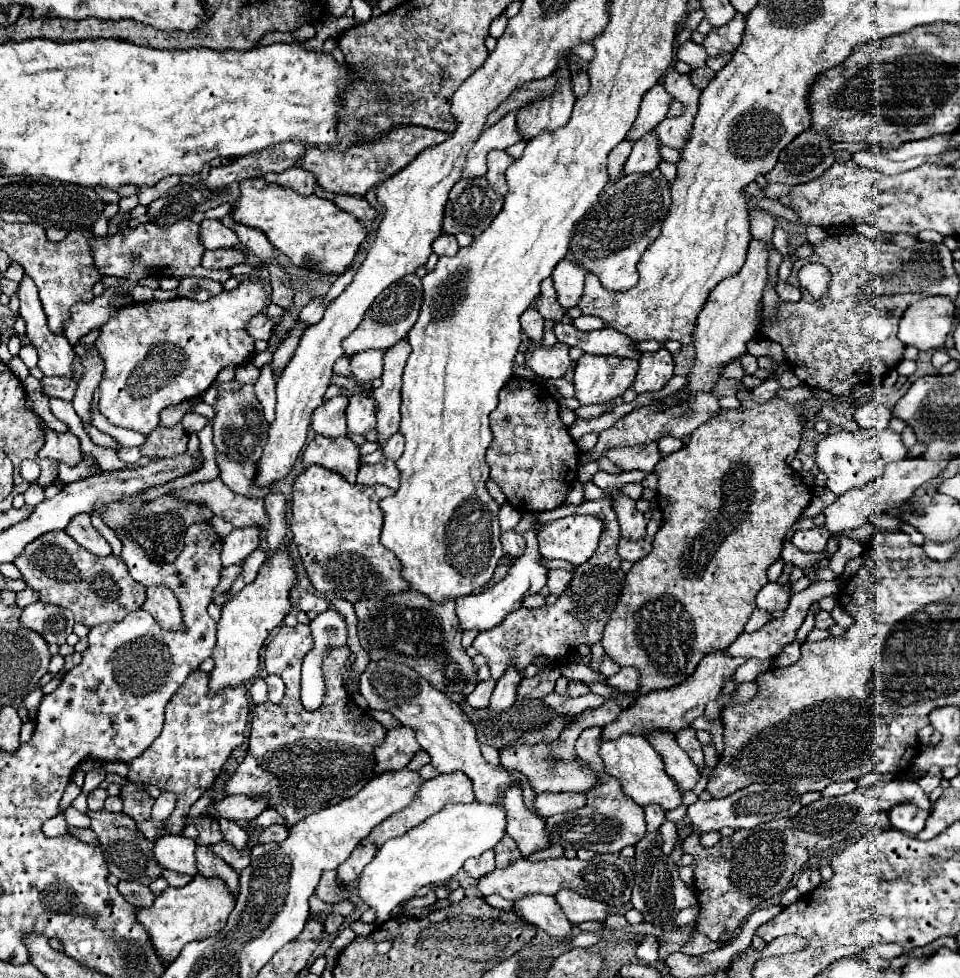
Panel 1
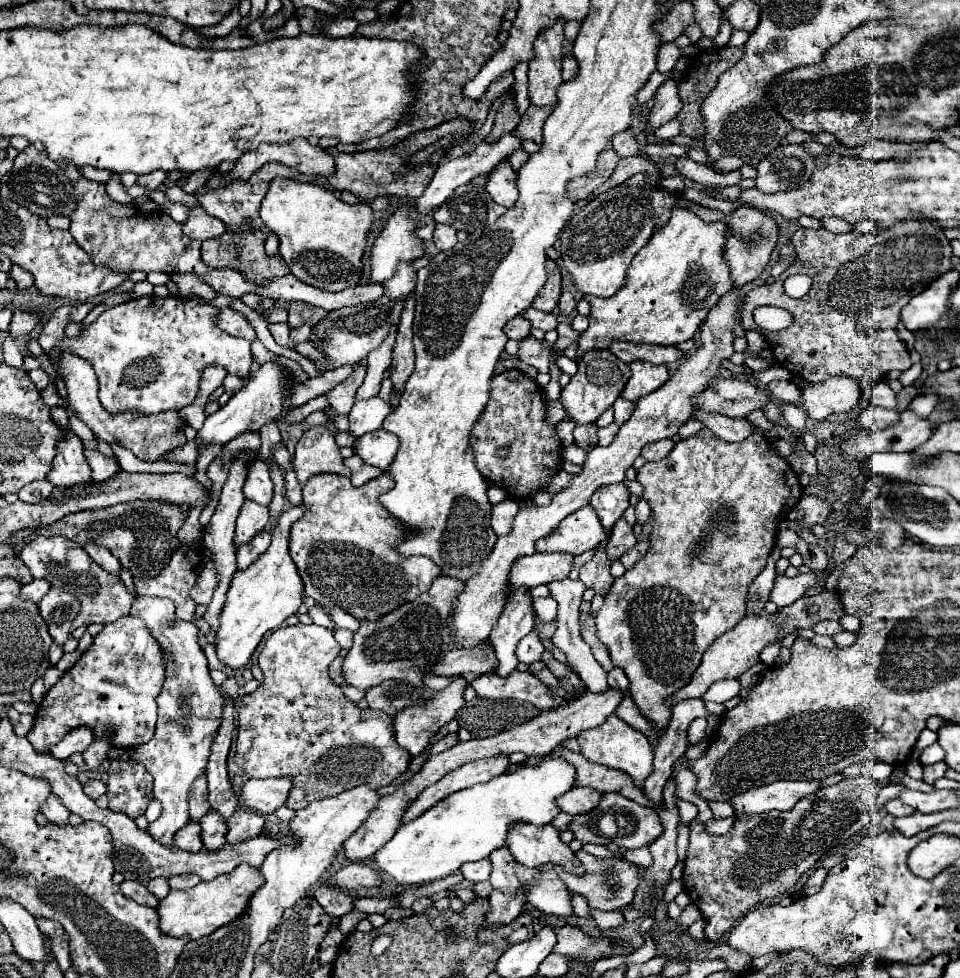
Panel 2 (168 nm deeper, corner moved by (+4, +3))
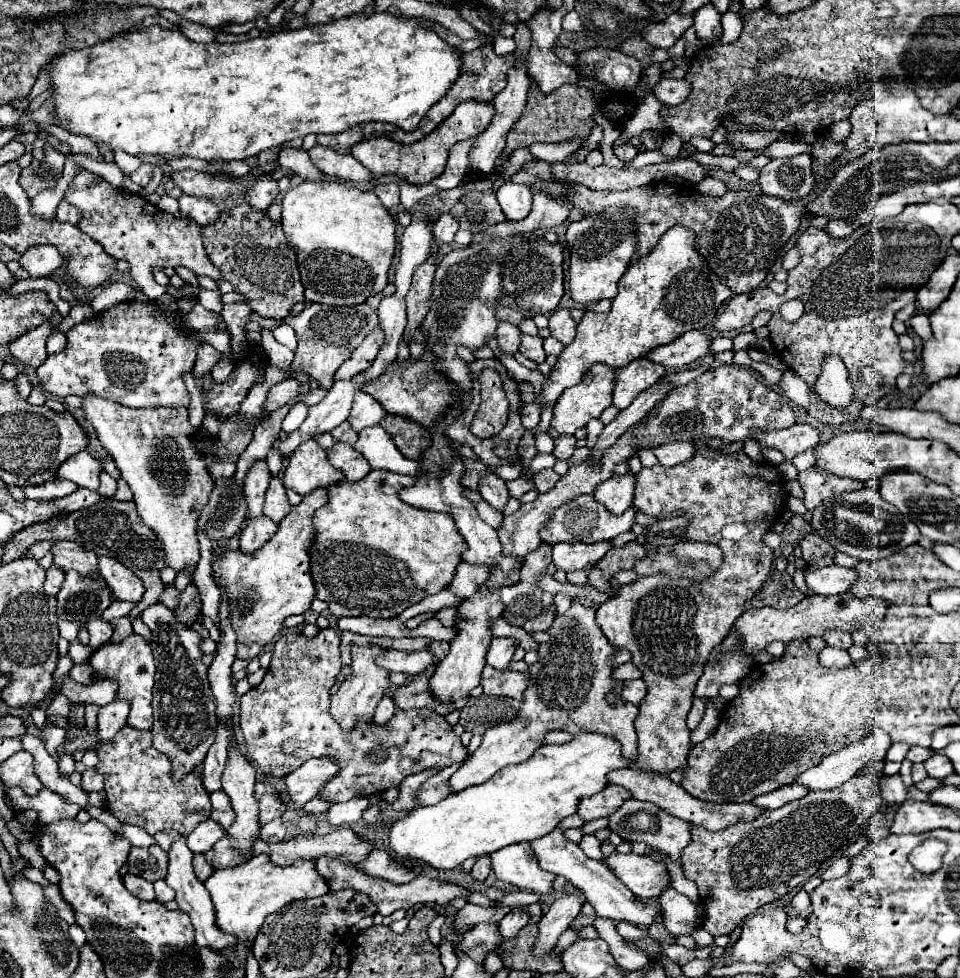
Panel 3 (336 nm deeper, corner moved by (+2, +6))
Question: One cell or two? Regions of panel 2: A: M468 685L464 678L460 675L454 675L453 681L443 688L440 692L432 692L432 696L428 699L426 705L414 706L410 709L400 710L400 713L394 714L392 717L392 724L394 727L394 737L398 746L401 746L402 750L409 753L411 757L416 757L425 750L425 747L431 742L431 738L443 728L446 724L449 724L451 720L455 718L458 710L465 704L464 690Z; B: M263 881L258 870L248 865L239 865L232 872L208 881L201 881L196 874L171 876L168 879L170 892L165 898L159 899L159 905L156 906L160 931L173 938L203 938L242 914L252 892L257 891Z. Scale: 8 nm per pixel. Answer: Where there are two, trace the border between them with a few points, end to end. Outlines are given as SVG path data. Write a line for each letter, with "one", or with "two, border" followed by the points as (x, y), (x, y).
A: one
B: two, border (201, 881), (184, 889), (170, 889)

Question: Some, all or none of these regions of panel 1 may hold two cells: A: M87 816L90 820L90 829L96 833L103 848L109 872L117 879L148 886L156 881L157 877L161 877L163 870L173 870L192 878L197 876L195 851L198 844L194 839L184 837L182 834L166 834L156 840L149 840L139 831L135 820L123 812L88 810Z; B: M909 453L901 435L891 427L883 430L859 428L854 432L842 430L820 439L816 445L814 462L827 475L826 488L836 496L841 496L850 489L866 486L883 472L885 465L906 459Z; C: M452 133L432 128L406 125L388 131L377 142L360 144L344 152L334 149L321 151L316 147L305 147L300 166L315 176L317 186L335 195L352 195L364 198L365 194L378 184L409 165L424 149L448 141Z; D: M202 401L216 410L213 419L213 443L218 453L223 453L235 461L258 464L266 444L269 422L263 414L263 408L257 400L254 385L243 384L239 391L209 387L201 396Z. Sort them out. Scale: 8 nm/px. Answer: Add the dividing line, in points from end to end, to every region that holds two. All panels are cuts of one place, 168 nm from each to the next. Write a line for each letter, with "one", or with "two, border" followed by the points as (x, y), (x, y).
A: two, border (154, 840), (153, 858), (163, 869)
B: one
C: one
D: one

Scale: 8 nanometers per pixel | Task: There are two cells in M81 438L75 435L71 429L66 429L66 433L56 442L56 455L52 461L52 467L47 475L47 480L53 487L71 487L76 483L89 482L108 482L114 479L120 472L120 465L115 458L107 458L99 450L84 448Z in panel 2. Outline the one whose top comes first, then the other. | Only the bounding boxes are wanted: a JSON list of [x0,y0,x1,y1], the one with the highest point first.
[[47,429,91,487],[84,448,121,482]]

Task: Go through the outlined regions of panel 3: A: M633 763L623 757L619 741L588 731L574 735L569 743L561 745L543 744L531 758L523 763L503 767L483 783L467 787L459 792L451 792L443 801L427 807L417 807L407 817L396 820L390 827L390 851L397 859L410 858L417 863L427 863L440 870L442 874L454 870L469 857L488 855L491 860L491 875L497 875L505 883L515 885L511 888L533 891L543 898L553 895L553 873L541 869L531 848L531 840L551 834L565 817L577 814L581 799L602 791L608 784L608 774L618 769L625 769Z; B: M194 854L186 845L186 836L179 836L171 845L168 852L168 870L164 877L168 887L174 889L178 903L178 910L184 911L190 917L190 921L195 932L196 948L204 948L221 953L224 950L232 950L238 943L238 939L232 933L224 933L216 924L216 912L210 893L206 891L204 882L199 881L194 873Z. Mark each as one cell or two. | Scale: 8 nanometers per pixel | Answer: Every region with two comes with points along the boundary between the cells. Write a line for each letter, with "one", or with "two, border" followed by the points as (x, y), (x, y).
A: two, border (529, 842), (507, 844), (488, 855)
B: one

